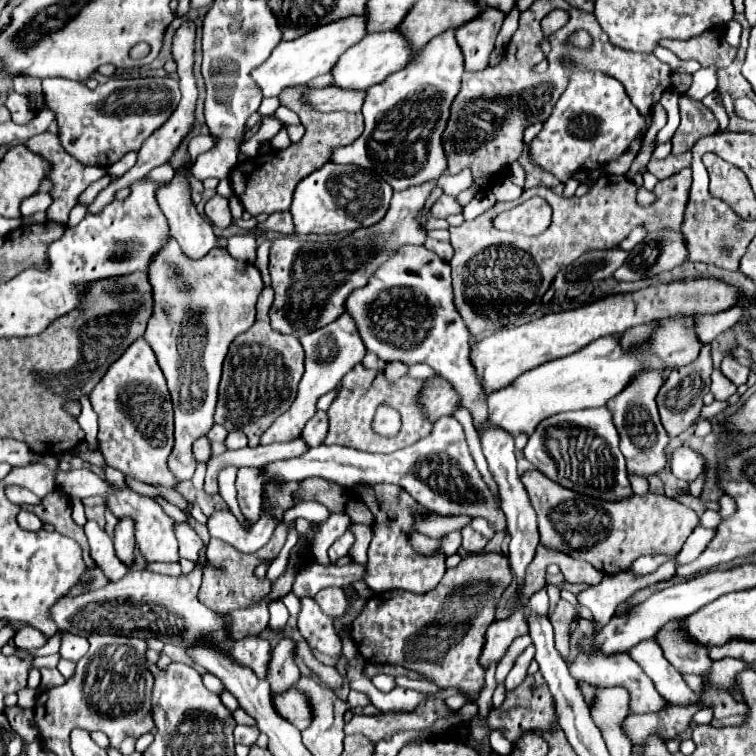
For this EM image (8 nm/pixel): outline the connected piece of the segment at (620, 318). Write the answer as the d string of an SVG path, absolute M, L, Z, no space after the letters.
M697 278L671 284L655 284L627 294L611 294L573 310L541 316L521 326L502 327L493 336L483 338L471 346L471 364L479 376L479 382L483 384L483 388L487 388L489 394L509 386L517 376L537 368L539 364L569 356L595 342L597 338L621 334L631 326L651 320L663 320L673 314L717 314L729 310L737 304L737 292L737 288L723 282Z

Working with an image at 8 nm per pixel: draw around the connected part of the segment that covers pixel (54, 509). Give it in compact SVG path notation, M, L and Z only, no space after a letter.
M55 488L53 492L49 492L41 504L21 504L21 508L31 510L33 514L37 514L43 522L49 522L55 526L55 530L60 534L74 538L81 545L83 552L83 560L87 567L95 567L95 563L90 556L90 549L83 528L75 524L75 520L71 518L71 500L67 500L63 496L63 492L59 492L59 488Z

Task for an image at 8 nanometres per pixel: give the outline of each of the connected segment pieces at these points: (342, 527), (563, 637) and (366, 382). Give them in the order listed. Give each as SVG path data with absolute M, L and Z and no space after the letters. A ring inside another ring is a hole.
M337 512L337 514L331 514L325 522L319 522L319 532L317 532L317 538L315 538L315 546L311 548L311 552L315 554L315 558L317 558L317 562L319 564L327 564L327 566L331 566L333 562L329 560L329 556L327 556L327 550L329 550L329 546L333 544L333 540L337 538L337 536L341 536L347 528L349 528L349 524L351 524L351 520L349 520L349 516L345 514L345 512Z
M559 600L557 608L553 614L548 615L554 630L554 640L559 654L563 658L567 658L569 654L569 634L571 634L571 624L575 620L575 608L565 602L565 600Z
M357 364L341 380L341 390L339 390L337 398L333 400L331 408L327 410L327 414L329 414L329 434L327 434L323 444L327 444L327 446L331 446L331 444L349 446L349 448L363 450L363 452L395 452L399 448L415 444L419 438L427 436L433 428L431 422L427 422L421 416L421 412L415 404L415 398L417 398L421 386L423 386L421 380L413 380L409 376L403 376L395 384L389 384L381 370L365 370L361 364ZM381 402L389 402L401 414L403 426L401 426L401 432L393 438L383 438L383 436L379 436L371 430L371 420L373 420L375 408Z

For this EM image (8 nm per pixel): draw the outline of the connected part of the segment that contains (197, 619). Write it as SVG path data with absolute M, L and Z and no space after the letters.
M201 564L189 574L167 576L131 568L127 576L119 582L111 582L99 590L87 590L77 596L63 596L51 606L51 618L57 628L69 630L77 636L89 638L91 634L119 634L135 638L159 638L163 642L191 646L199 638L215 642L219 648L227 650L239 664L249 666L259 678L265 678L269 662L269 642L259 636L245 636L243 640L231 644L225 636L225 618L217 612L205 608L197 600L197 590L201 586Z

